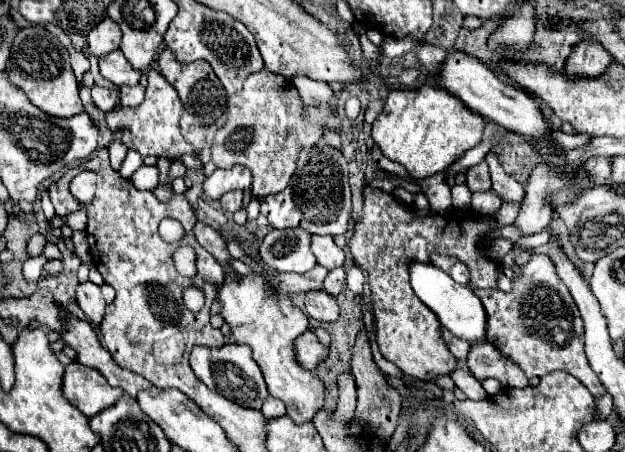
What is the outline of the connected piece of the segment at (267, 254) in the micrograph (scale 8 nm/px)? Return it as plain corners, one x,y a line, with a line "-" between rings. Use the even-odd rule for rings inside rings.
272,229
260,245
262,263
282,273
308,273
316,265
310,237
304,229

